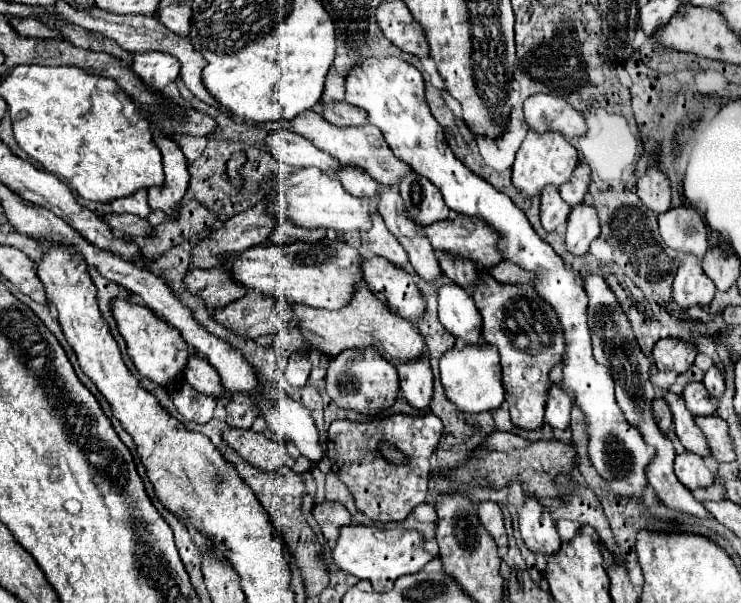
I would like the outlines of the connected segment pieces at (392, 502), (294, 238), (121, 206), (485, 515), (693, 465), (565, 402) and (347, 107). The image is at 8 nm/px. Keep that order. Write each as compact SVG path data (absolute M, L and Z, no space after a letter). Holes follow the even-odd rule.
M390 414L372 422L350 422L350 420L334 420L330 424L328 430L328 460L332 462L332 472L346 484L346 488L350 490L350 494L356 500L356 508L366 514L368 518L372 518L374 522L400 522L404 520L418 504L422 504L428 496L428 474L430 474L430 456L440 440L442 434L442 422L432 414ZM376 442L388 442L398 446L408 458L410 458L410 466L390 466L380 454L378 454L378 446ZM380 462L384 462L388 468L378 468Z
M282 220L280 226L276 226L270 234L270 242L272 244L280 244L286 246L288 242L320 242L322 238L326 238L326 232L320 230L306 230L306 228L298 228L288 220Z
M138 190L126 198L116 198L114 202L110 202L110 206L112 206L112 212L116 212L116 214L130 212L130 214L136 214L140 218L146 218L150 212L146 190Z
M480 502L478 506L478 520L488 530L488 534L496 540L498 546L506 546L508 536L502 522L502 510L496 502Z
M692 452L680 454L676 456L674 462L674 472L678 476L678 480L688 488L688 490L696 490L696 488L706 488L714 482L714 474L710 472L710 468L706 466L704 458Z
M550 384L546 400L546 422L552 428L566 430L570 426L570 410L572 410L572 398L568 396L568 392L558 384Z
M336 102L324 106L324 120L328 120L334 126L356 126L362 128L368 124L366 112L362 108L356 108L346 102Z

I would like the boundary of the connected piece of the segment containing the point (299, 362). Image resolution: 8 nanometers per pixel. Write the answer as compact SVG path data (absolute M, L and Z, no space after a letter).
M292 354L286 366L286 382L294 386L304 386L310 374L310 360L304 354Z

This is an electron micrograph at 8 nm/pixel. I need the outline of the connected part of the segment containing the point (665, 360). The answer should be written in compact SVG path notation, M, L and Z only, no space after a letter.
M662 338L652 350L652 360L658 370L674 370L678 374L684 374L692 366L694 356L696 348L678 338Z

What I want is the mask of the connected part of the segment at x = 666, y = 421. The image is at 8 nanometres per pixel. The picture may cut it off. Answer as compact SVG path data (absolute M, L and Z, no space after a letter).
M654 398L652 410L654 410L654 420L658 422L658 428L660 430L670 430L672 428L672 414L670 414L668 404L662 398Z

